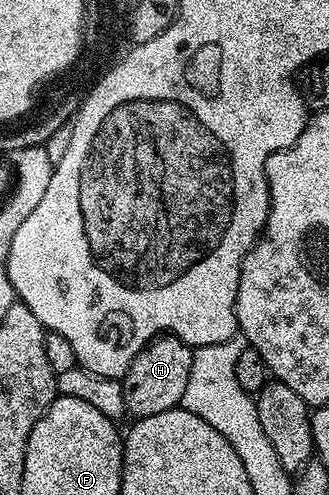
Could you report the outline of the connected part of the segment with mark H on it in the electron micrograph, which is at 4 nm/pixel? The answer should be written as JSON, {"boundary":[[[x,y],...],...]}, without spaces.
{"boundary":[[[163,334],[146,344],[137,358],[133,358],[129,370],[122,377],[128,413],[138,418],[180,407],[185,386],[189,383],[189,366],[193,366],[193,348],[179,336]]]}

